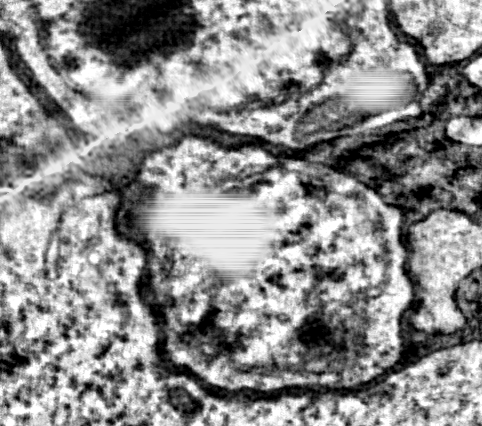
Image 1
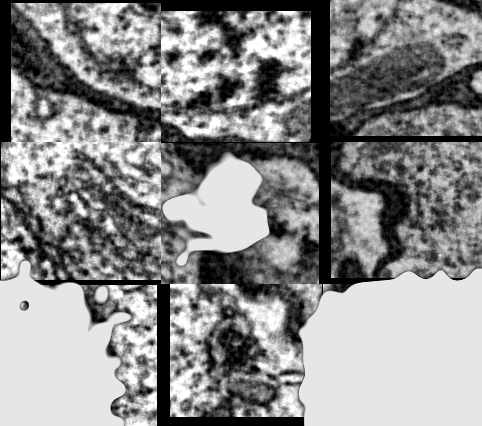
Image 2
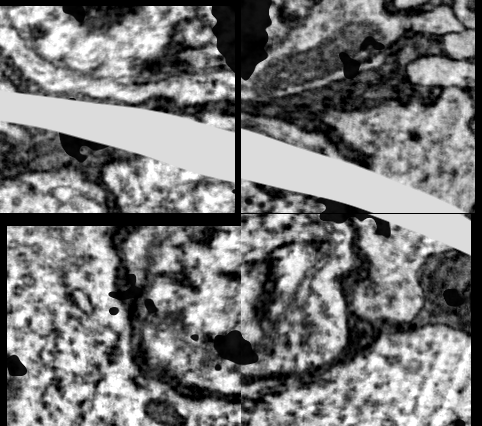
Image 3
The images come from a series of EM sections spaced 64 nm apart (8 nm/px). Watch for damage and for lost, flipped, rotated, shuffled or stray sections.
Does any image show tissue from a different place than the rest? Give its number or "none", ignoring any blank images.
none

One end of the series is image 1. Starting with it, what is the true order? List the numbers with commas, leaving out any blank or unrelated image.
1, 3, 2

